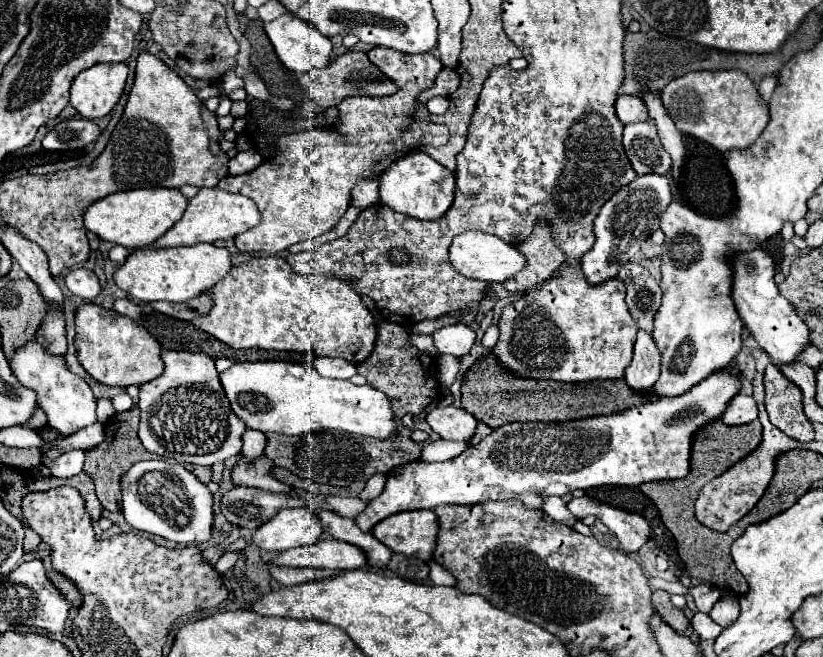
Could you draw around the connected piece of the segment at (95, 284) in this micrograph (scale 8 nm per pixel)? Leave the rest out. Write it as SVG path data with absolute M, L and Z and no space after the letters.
M73 268L65 276L65 284L75 296L81 296L85 300L93 300L101 292L99 278L95 276L93 270L87 270L87 268Z

